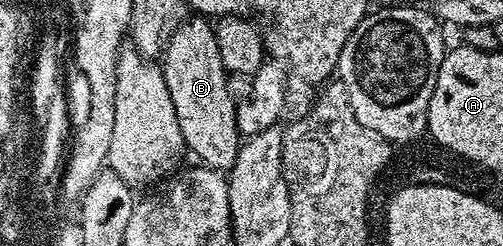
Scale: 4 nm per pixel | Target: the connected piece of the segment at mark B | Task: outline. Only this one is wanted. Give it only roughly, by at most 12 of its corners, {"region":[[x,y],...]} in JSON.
{"region":[[202,16],[169,31],[162,75],[186,150],[226,172],[236,103]]}

